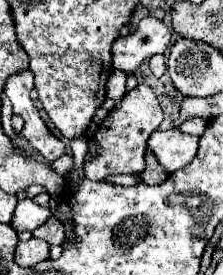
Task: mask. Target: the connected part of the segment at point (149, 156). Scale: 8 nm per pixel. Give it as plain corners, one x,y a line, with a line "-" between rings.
151,151
145,153
145,169
141,173
137,173
137,177
147,183
147,185
159,185
163,183
163,179
167,179
167,173
165,169
157,163
155,155

